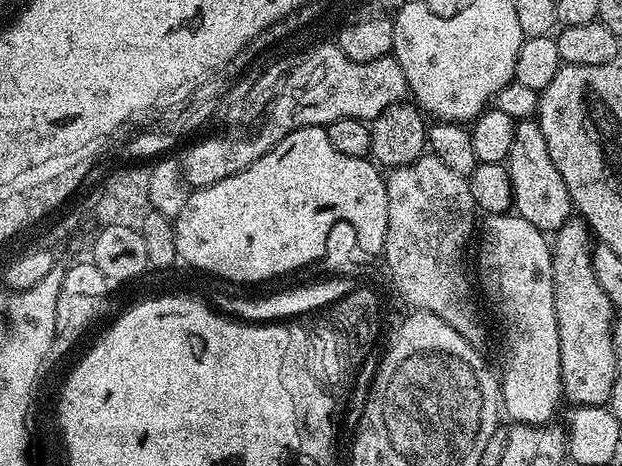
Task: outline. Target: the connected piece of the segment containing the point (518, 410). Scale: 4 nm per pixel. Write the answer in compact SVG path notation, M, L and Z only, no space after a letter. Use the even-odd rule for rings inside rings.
M506 213L503 215L490 215L488 218L484 220L483 226L479 231L479 239L481 235L481 248L477 251L477 275L481 278L481 291L483 294L489 298L489 303L493 306L493 315L497 318L497 327L501 330L501 371L499 370L499 386L501 388L501 402L503 404L503 411L506 416L510 415L513 418L513 421L517 423L532 423L534 425L549 425L554 422L553 414L557 411L557 406L560 403L563 403L563 392L561 390L561 362L559 361L559 321L555 317L555 289L553 288L553 253L554 248L551 246L550 240L549 243L547 240L546 232L540 231L539 229L535 229L535 225L531 225L531 221L527 221L522 217L522 215L518 215L516 213Z

